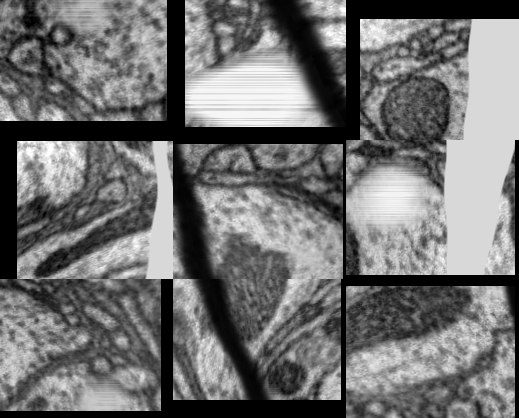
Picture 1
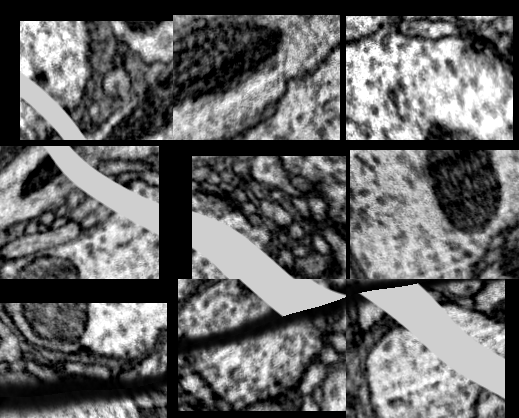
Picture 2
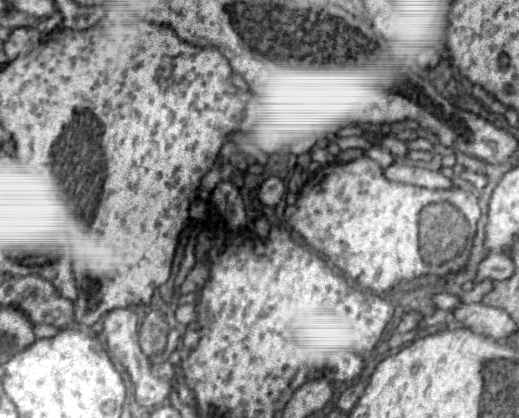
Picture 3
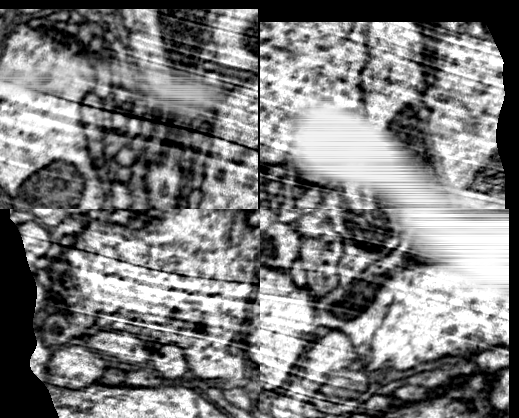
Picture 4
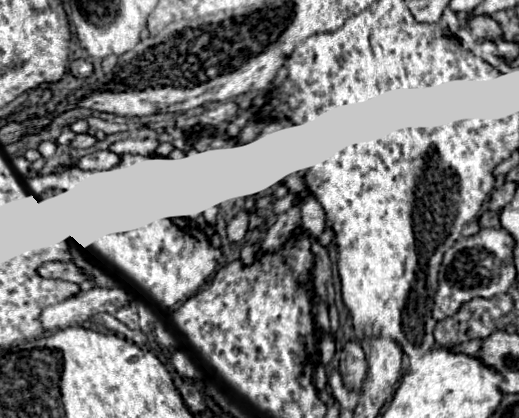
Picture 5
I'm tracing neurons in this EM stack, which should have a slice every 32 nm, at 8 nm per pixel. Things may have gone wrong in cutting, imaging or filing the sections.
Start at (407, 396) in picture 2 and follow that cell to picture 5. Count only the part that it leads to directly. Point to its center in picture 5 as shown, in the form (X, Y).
(441, 407)

